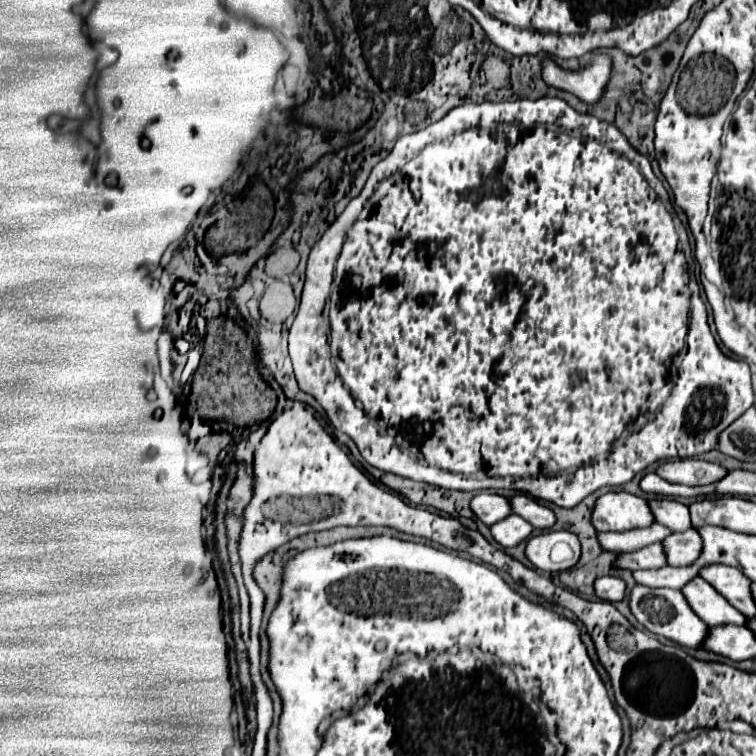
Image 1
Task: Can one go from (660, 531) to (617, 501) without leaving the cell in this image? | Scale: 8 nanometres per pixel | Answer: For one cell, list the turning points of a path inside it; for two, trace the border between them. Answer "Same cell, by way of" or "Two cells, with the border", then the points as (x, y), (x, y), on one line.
Two cells, with the border (597, 532), (626, 532), (637, 528), (649, 527), (655, 521)

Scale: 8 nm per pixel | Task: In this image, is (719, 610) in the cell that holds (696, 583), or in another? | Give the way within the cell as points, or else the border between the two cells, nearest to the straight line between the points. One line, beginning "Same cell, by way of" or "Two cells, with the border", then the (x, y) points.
Same cell, by way of (708, 598)

